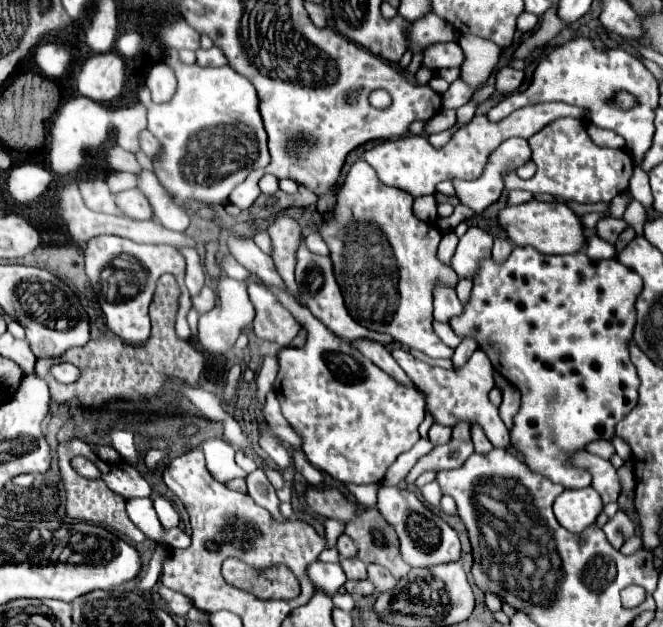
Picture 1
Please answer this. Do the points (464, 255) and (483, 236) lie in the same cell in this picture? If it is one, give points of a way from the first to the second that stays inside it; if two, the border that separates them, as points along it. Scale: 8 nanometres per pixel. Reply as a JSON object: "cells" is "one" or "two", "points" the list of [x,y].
{"cells":"one","points":[[471,239]]}

